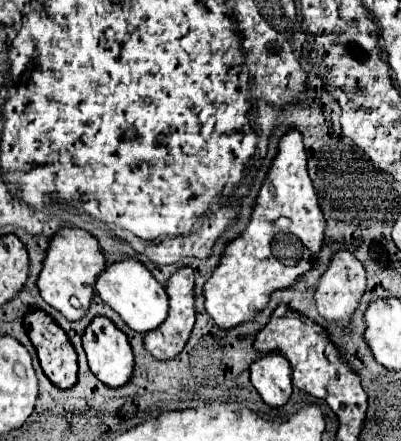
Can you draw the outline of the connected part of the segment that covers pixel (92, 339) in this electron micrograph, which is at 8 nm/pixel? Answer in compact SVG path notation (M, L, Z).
M95 316L83 332L83 348L91 372L107 386L123 386L133 372L127 336L105 316Z

